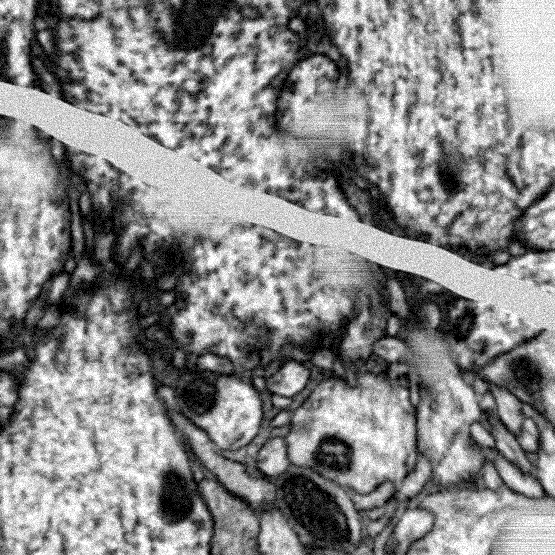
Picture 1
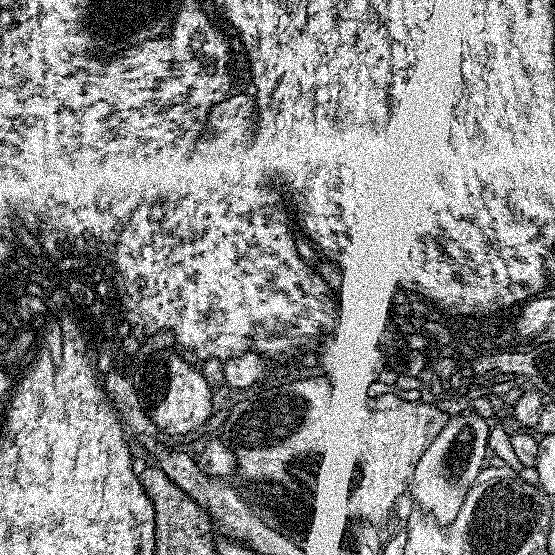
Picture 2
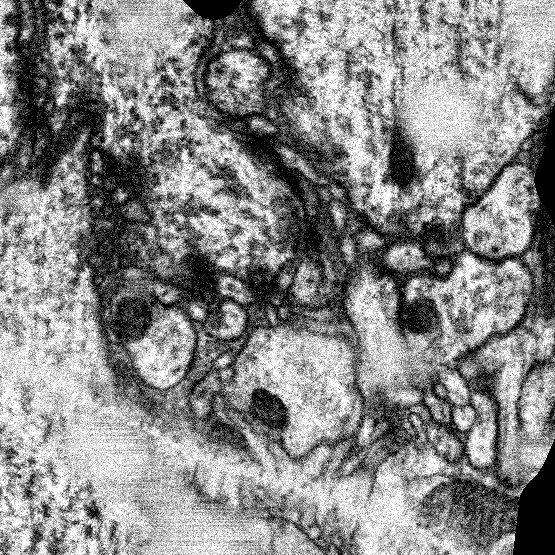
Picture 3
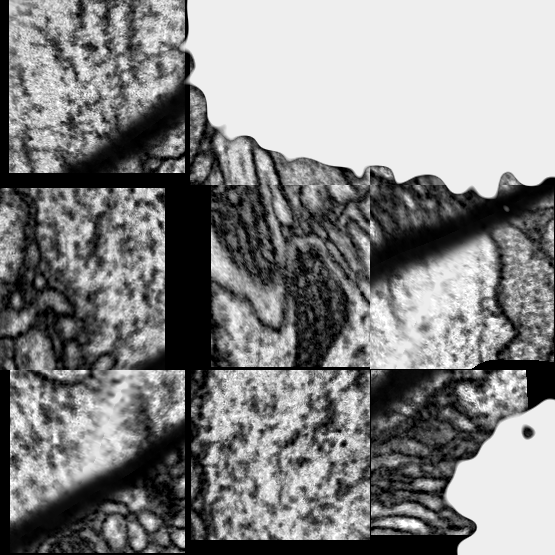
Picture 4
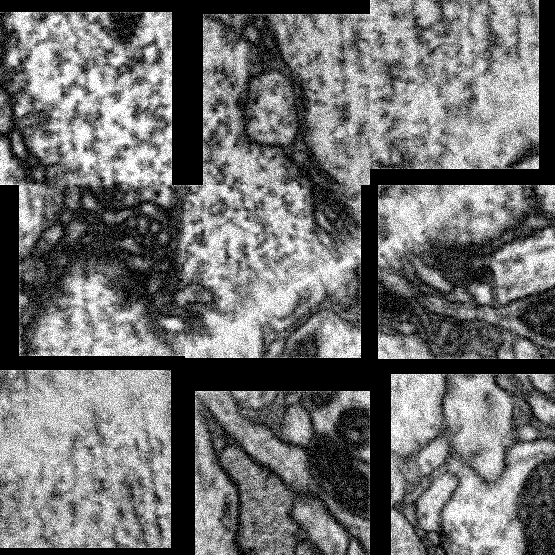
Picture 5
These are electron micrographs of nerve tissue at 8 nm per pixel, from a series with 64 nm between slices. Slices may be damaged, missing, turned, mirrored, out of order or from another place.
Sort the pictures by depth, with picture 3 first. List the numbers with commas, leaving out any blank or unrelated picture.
3, 1, 5, 2, 4

